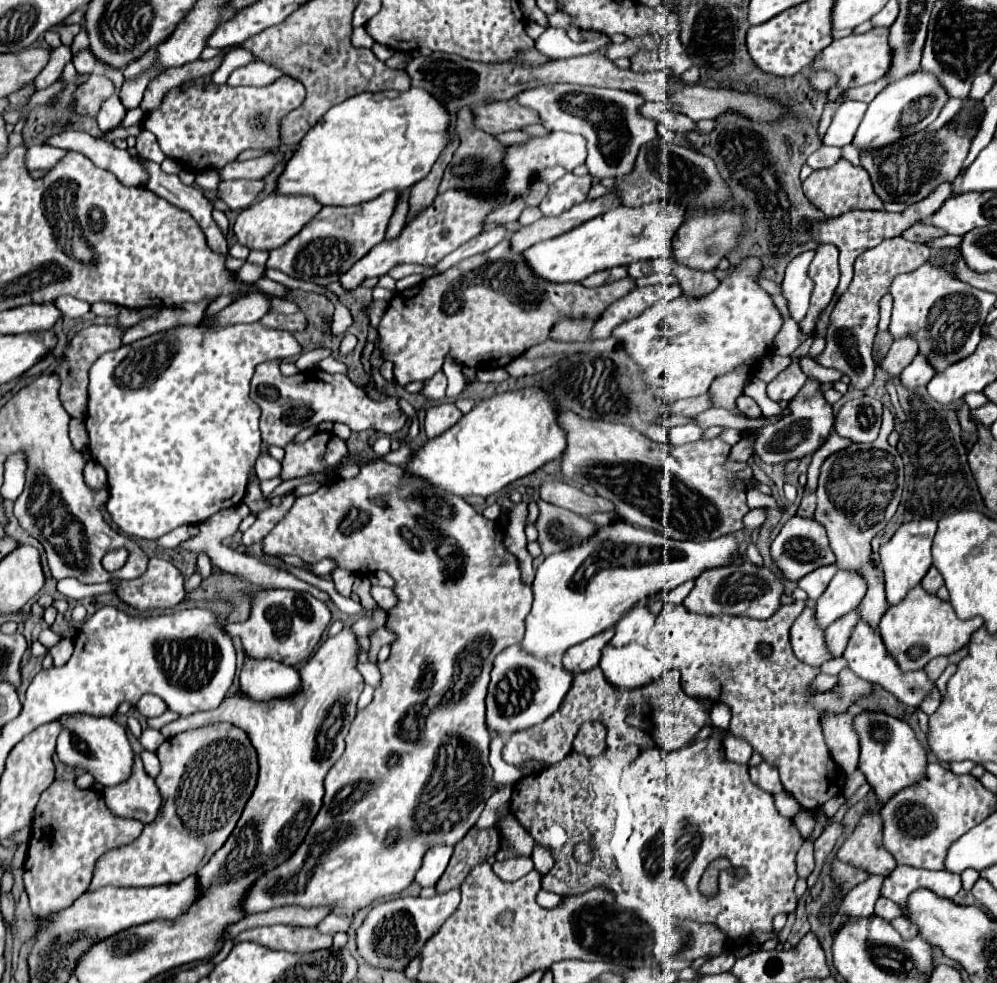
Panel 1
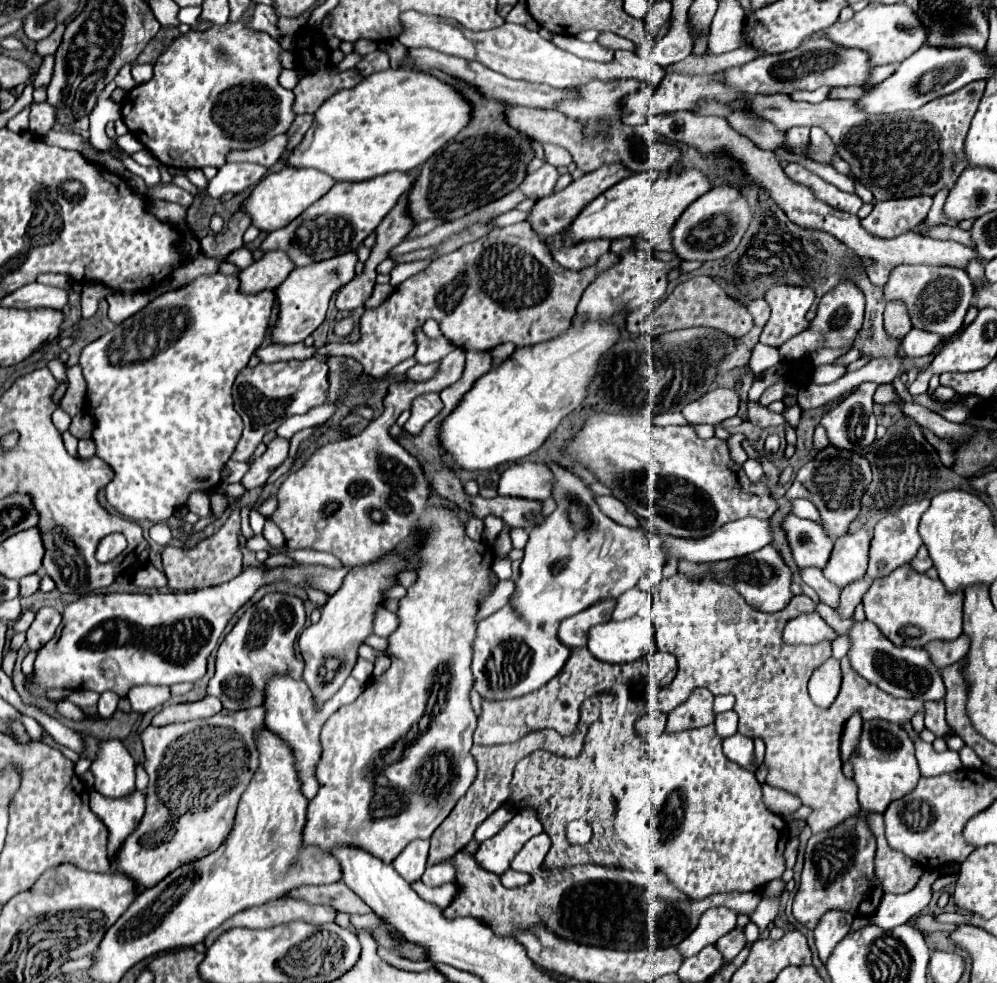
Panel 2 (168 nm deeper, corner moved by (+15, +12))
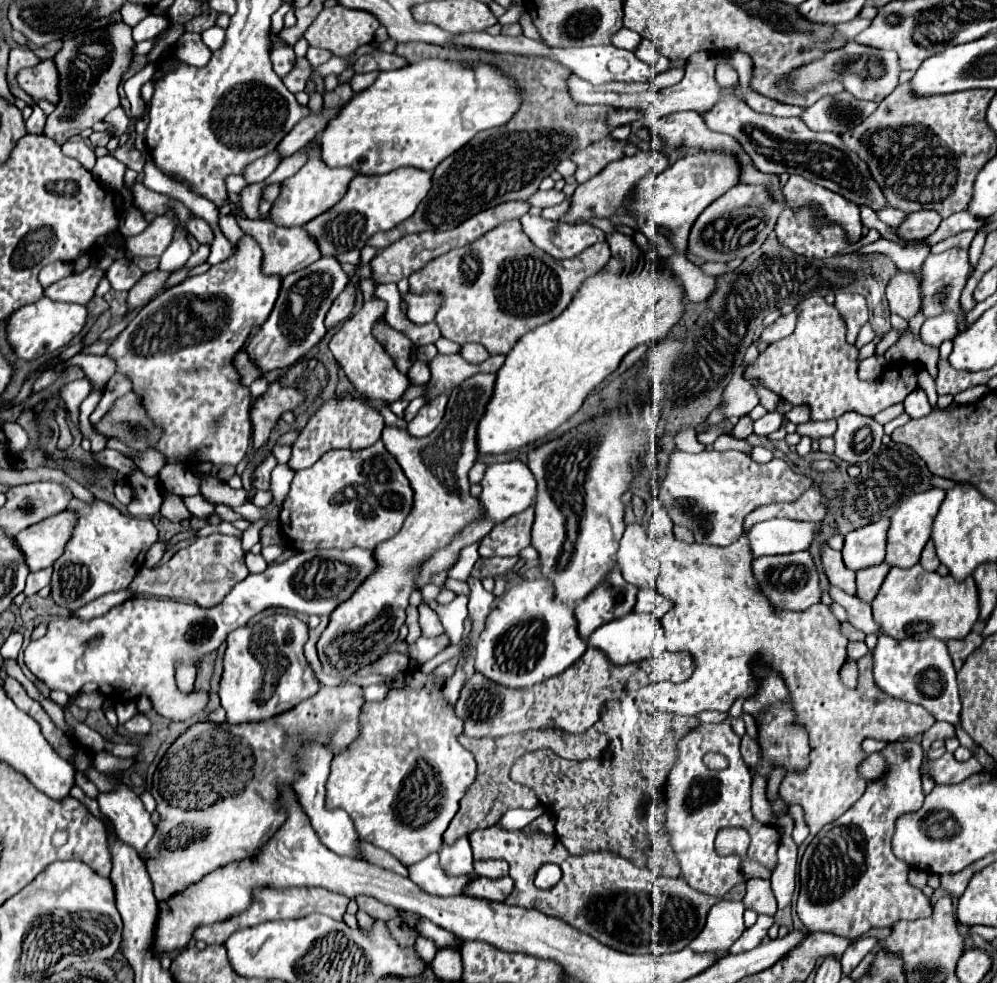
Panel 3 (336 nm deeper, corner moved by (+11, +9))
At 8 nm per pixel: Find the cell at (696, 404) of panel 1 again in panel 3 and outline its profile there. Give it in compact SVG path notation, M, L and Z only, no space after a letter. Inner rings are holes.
M792 311L792 313L788 313L788 315L782 315L780 319L776 319L772 325L768 325L768 327L762 331L760 339L762 339L762 341L768 341L768 343L774 343L774 341L786 337L788 333L792 333L792 331L796 329L796 319L798 319L798 313L796 313L796 311Z

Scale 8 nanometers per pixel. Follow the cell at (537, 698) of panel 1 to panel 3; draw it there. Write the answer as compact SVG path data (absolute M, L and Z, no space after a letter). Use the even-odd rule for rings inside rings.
M546 577L512 585L486 619L486 629L476 641L476 669L496 683L512 689L532 687L576 663L588 643L580 639L574 607L554 595Z

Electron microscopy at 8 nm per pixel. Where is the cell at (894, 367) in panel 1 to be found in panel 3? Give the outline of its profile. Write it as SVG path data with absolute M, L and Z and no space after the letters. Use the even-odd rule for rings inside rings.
M898 271L886 285L886 299L892 313L910 319L922 303L920 281L910 271Z

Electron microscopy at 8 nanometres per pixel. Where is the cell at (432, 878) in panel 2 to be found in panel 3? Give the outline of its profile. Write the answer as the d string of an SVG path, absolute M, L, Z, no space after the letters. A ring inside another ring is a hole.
M468 835L460 837L452 845L444 845L440 851L440 865L448 875L464 875L464 871L474 871L472 869L474 857L472 857L472 847Z

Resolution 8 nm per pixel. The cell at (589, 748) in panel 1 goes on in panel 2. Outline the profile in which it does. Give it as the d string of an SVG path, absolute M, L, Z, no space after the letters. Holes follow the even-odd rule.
M588 698L584 700L582 708L580 708L580 726L574 730L572 736L562 736L558 734L556 730L548 728L548 730L538 730L538 732L530 732L526 734L524 738L520 738L518 742L514 744L502 744L502 746L474 746L472 748L472 756L478 764L478 774L472 782L472 786L468 788L468 792L458 800L456 808L450 812L450 816L444 820L444 824L440 824L440 828L432 834L430 838L430 856L428 856L428 864L438 864L438 862L444 862L448 860L450 856L454 856L456 852L460 852L472 838L474 838L474 832L476 828L494 812L498 810L510 796L510 780L512 780L512 772L514 772L514 766L524 758L528 756L530 752L538 750L538 748L544 748L544 750L550 750L550 752L558 752L560 756L578 756L582 746L584 746L584 736L588 732L588 726L592 722L596 722L600 718L600 712L598 712L598 704L594 704L596 698Z

